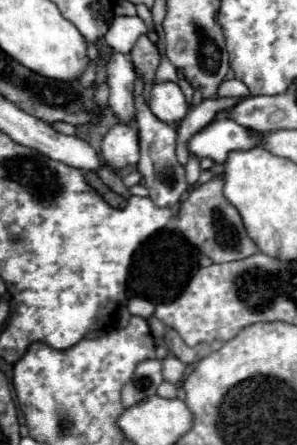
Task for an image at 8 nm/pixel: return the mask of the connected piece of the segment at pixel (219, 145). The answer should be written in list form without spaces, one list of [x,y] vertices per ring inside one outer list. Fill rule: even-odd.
[[[231,119],[213,121],[189,141],[189,153],[203,159],[211,157],[215,163],[223,163],[229,151],[251,149],[259,143],[259,137],[249,135],[245,127]]]

